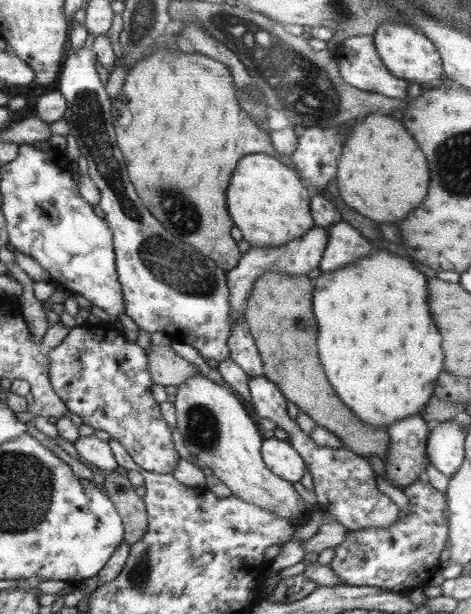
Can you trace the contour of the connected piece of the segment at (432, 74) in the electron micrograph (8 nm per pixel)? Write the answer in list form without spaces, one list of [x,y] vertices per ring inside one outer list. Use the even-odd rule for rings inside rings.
[[[398,22],[382,24],[372,34],[372,42],[382,64],[394,78],[406,80],[407,83],[417,82],[421,85],[431,85],[443,78],[442,63],[438,51],[416,28],[408,24],[398,24]]]

